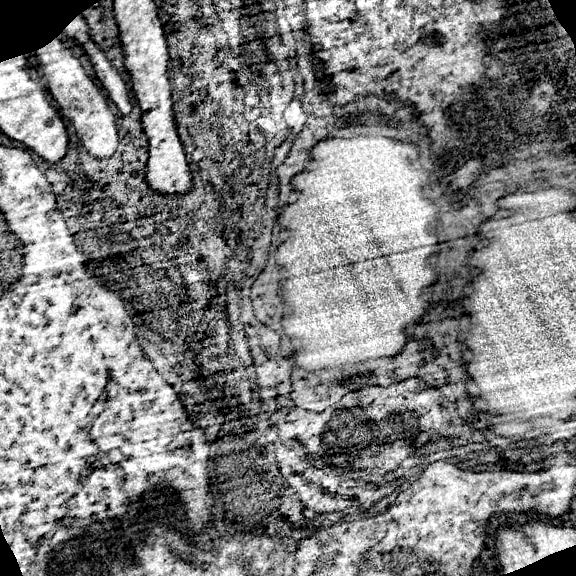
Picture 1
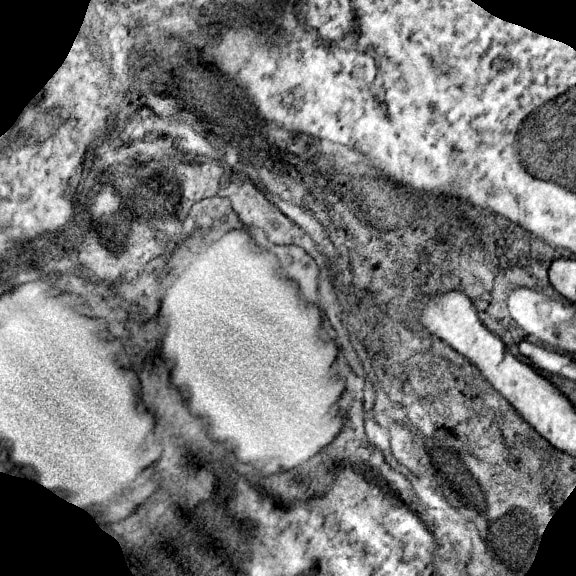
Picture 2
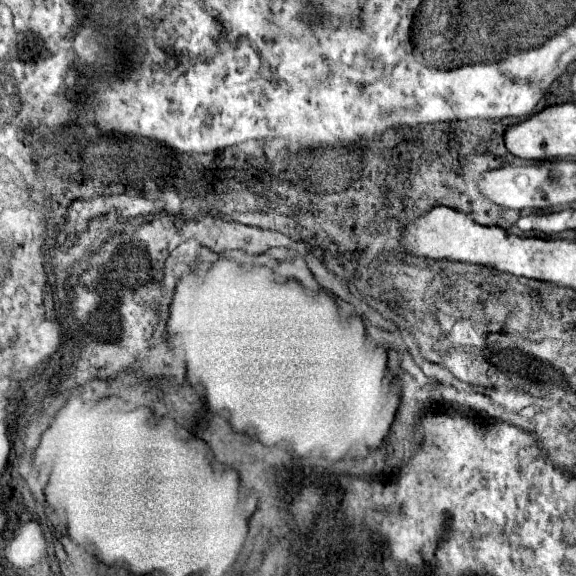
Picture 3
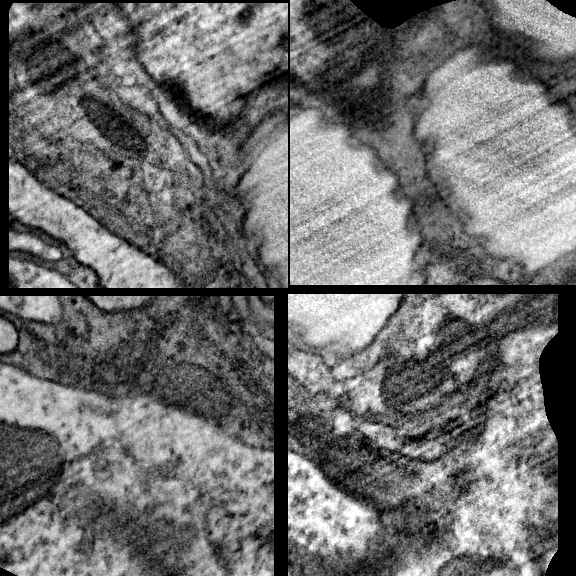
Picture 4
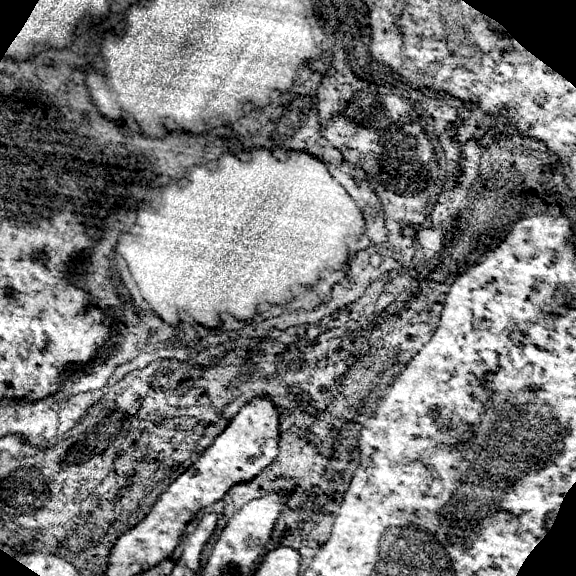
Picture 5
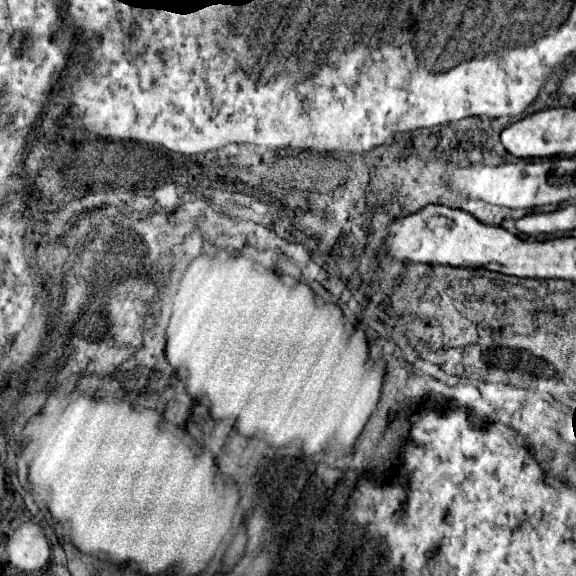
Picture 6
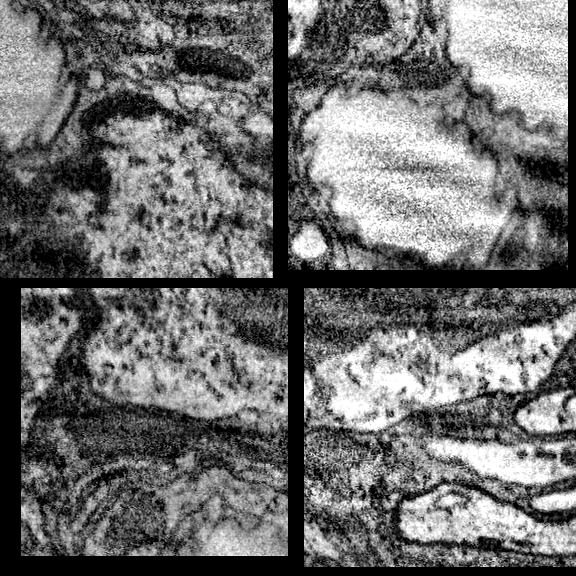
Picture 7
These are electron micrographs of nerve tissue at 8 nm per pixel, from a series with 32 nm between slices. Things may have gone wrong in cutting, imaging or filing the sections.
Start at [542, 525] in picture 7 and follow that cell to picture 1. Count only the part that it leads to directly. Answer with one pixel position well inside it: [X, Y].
[143, 39]

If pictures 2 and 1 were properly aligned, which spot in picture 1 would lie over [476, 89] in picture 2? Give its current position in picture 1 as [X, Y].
[21, 349]

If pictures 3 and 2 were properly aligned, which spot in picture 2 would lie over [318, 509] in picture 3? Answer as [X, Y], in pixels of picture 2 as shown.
[206, 495]

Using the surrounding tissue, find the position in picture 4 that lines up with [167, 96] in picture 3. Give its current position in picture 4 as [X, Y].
[302, 518]

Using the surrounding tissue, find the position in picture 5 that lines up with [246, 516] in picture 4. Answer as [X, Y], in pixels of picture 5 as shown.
[501, 353]

